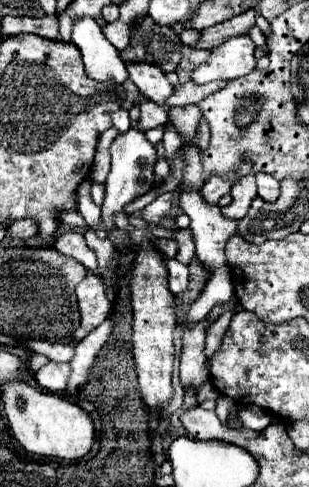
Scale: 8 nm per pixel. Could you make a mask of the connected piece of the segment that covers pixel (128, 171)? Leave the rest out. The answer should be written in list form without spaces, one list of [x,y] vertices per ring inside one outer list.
[[[130,126],[128,132],[118,134],[110,146],[110,154],[112,154],[112,168],[110,174],[106,178],[106,198],[102,204],[102,220],[106,222],[108,228],[114,226],[112,216],[116,212],[122,212],[124,206],[136,198],[140,198],[142,194],[146,194],[152,188],[152,172],[154,172],[154,164],[156,164],[156,148],[154,144],[146,138],[146,134],[142,130],[134,126]]]

